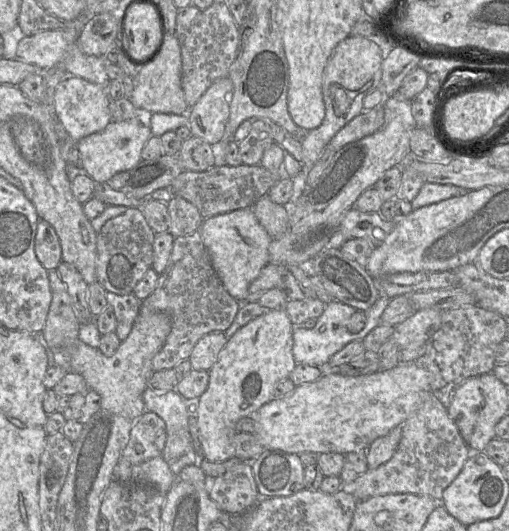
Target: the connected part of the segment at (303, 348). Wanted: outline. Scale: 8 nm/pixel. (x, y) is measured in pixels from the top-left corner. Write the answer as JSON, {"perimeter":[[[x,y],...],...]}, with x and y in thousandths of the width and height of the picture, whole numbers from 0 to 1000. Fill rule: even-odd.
{"perimeter":[[[582,610],[574,612],[576,625],[576,672],[583,685],[605,685],[621,691],[635,691],[644,695],[642,684],[650,670],[674,657],[684,646],[701,642],[697,629],[686,625],[680,612],[666,612],[662,616],[639,616],[631,625],[629,616],[615,620],[583,618]]]}

